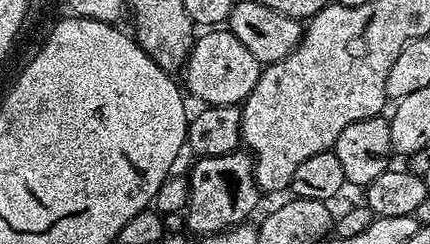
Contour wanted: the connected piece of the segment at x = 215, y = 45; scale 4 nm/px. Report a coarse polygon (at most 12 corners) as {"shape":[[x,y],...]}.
{"shape":[[230,29],[194,39],[184,86],[208,106],[245,102],[262,74]]}

